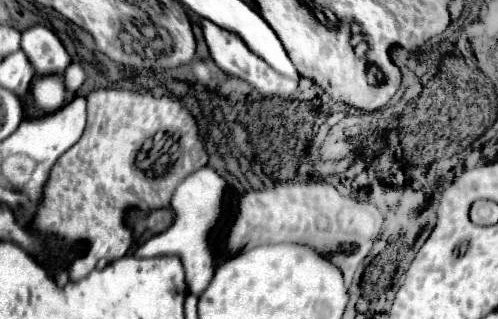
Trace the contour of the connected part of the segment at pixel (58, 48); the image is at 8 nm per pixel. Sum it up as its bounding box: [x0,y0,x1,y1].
[22,26,70,78]

